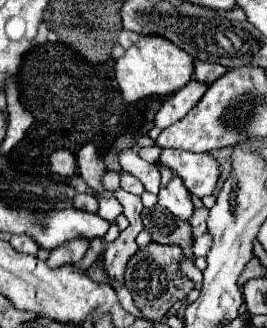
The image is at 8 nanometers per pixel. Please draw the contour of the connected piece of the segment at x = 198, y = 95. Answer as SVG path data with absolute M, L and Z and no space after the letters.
M196 79L188 81L188 85L184 85L182 89L178 89L174 95L170 95L162 103L162 107L156 113L154 125L160 127L160 129L166 129L174 121L182 119L202 99L202 95L206 93L206 89L208 89L208 85L202 83L202 81L196 81Z

